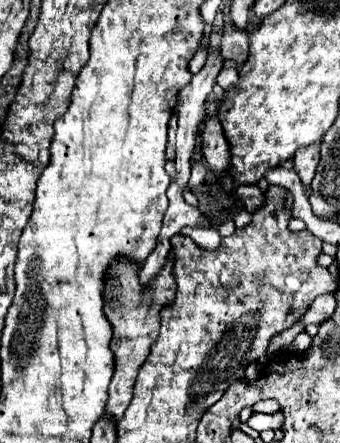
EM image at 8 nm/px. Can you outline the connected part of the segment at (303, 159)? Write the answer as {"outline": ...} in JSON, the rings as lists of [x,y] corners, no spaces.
{"outline":[[[319,144],[301,148],[299,152],[295,152],[295,156],[293,156],[293,170],[301,178],[303,186],[311,184],[317,164],[319,164]]]}

